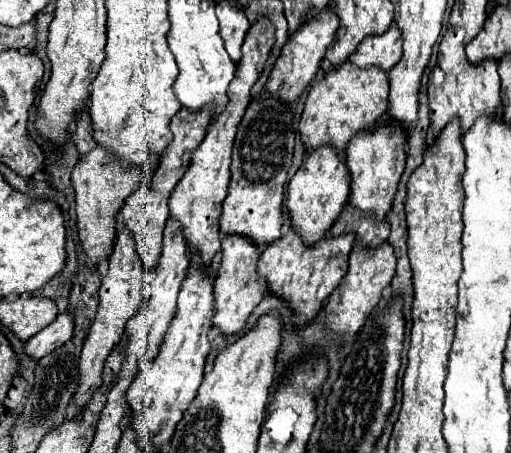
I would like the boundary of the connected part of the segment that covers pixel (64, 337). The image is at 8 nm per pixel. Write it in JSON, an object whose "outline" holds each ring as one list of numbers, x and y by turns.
{"outline":[[64,312,50,326,40,330,34,338,26,342,26,352,32,358,40,360,52,350,60,348,64,342,68,342,72,338,72,332,74,332,74,314]]}

